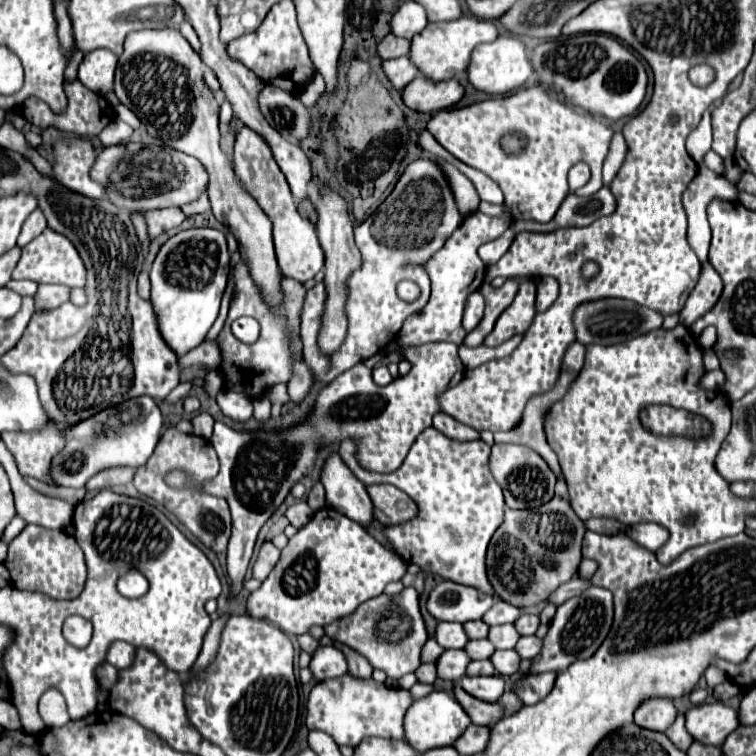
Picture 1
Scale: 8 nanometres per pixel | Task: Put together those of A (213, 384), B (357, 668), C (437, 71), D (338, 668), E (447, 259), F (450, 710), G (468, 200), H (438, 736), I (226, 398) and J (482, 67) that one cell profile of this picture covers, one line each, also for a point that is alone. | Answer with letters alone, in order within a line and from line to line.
A
B
C
D
E
F H
G
I
J

